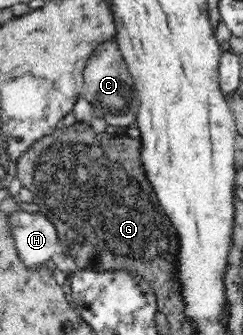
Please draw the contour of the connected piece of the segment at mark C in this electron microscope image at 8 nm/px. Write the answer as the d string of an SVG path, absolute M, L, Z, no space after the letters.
M114 40L101 43L90 55L83 71L82 96L92 105L93 113L110 126L127 128L135 124L140 99L122 53Z

